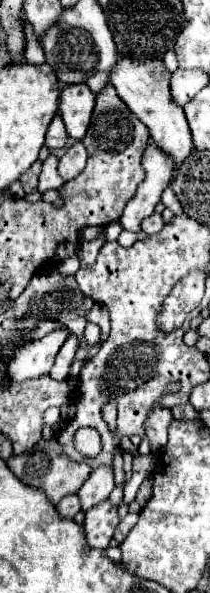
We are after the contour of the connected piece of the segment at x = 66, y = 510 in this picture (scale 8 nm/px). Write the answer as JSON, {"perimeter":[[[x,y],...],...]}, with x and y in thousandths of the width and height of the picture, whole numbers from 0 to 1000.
{"perimeter":[[[324,835],[324,838],[305,838],[305,841],[267,852],[267,862],[286,865],[286,872],[305,872],[305,875],[343,875],[343,872],[381,862],[371,835]]]}

